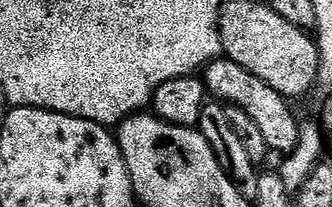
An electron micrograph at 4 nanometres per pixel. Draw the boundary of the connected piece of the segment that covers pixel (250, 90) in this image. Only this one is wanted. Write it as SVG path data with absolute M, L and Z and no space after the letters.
M217 58L211 60L202 72L202 79L207 92L213 101L225 106L238 106L238 110L244 110L250 114L254 126L258 126L266 146L273 152L287 154L294 150L294 146L300 143L301 121L296 120L292 113L289 101L278 90L273 90L271 86L266 86L262 78L254 78L250 70L242 70L238 62L227 58Z

